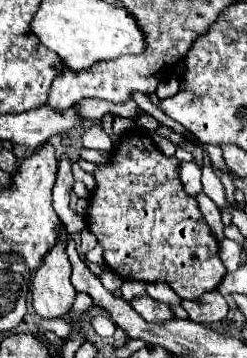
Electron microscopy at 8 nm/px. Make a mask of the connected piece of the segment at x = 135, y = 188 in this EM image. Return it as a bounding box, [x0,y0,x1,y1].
[85,133,225,299]

